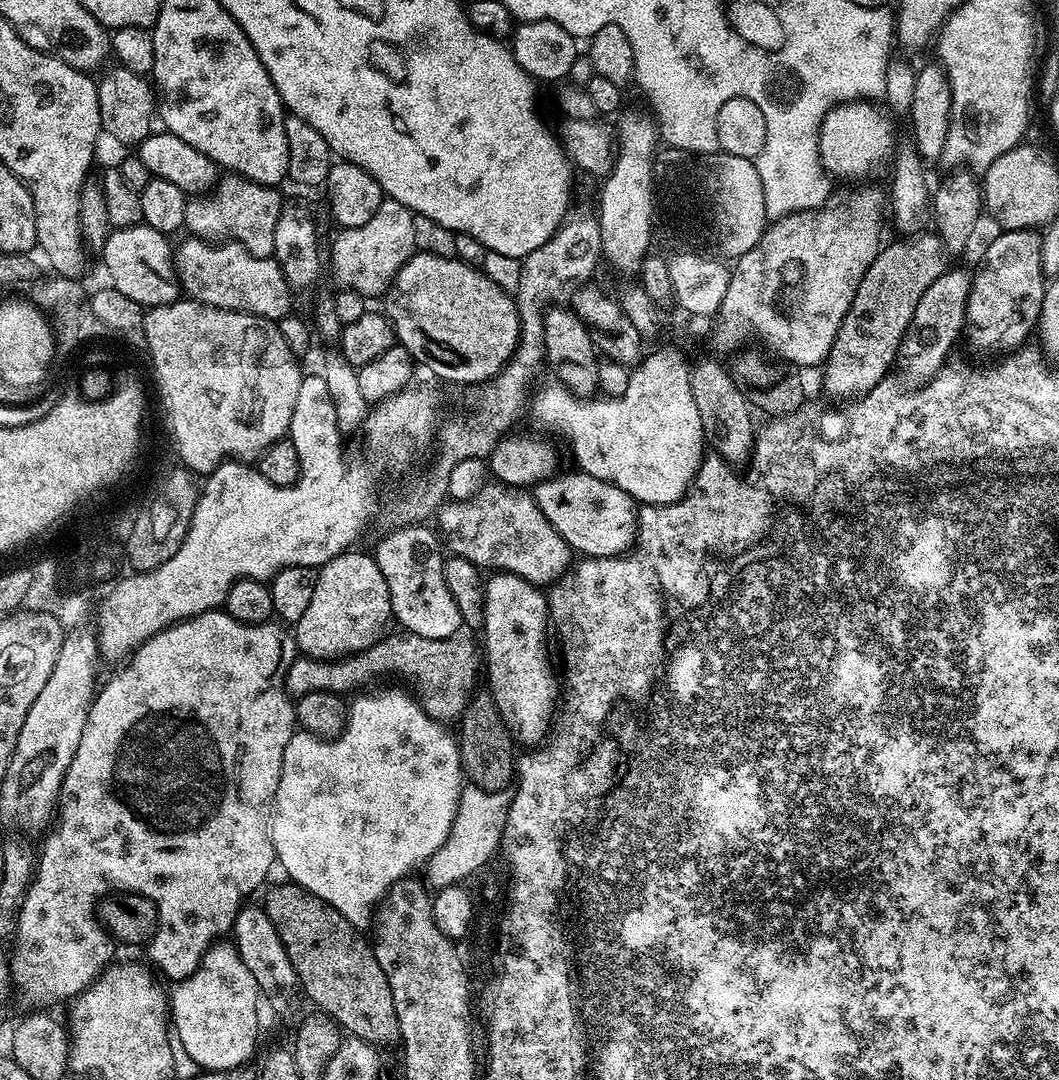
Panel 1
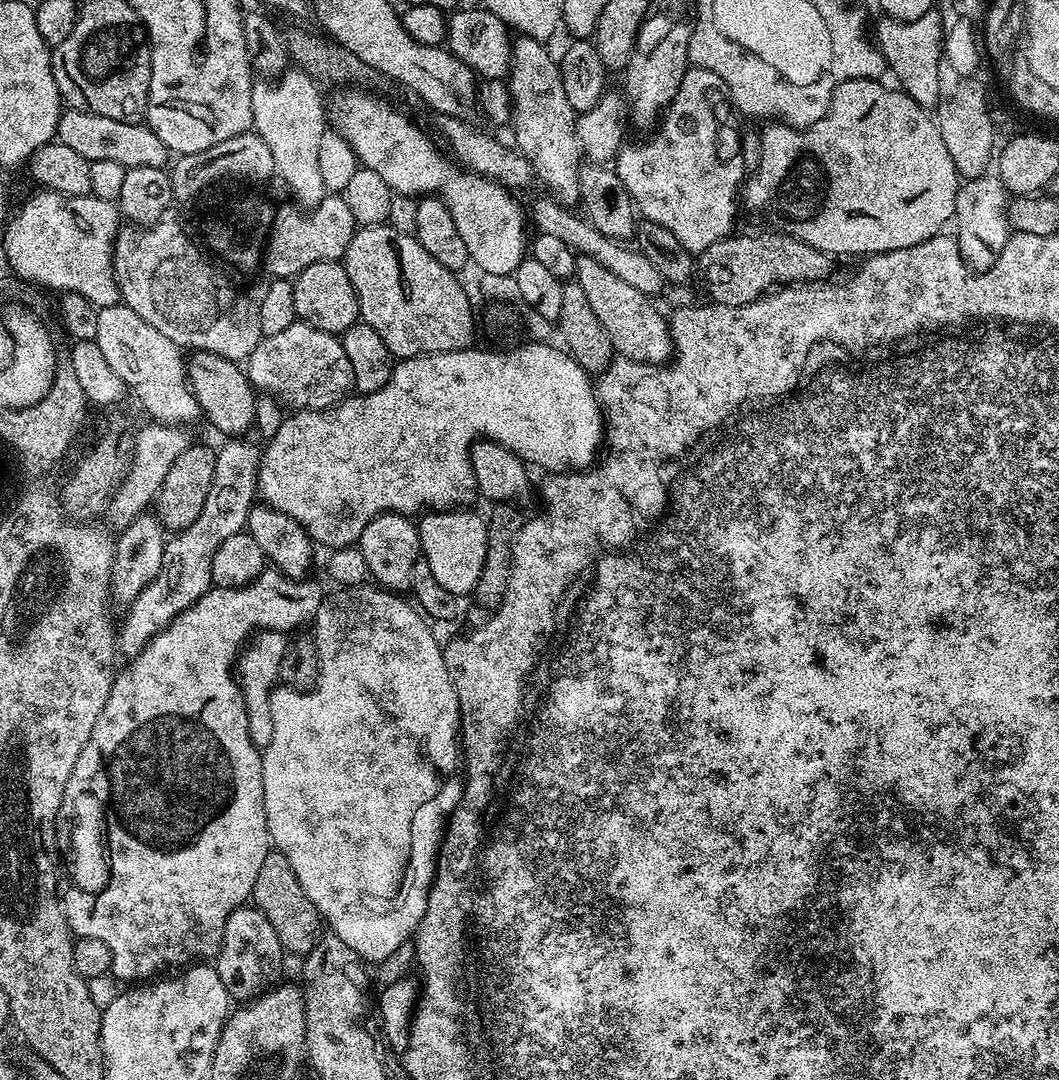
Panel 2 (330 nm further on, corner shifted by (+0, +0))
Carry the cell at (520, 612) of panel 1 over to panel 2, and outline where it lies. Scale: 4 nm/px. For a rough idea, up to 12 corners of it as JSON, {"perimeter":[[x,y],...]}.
{"perimeter":[[476,510],[425,511],[420,551],[450,594],[475,590],[487,552]]}

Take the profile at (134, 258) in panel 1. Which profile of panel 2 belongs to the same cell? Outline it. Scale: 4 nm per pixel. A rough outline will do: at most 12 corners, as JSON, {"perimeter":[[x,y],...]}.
{"perimeter":[[40,190],[4,232],[13,274],[121,303],[117,205]]}

